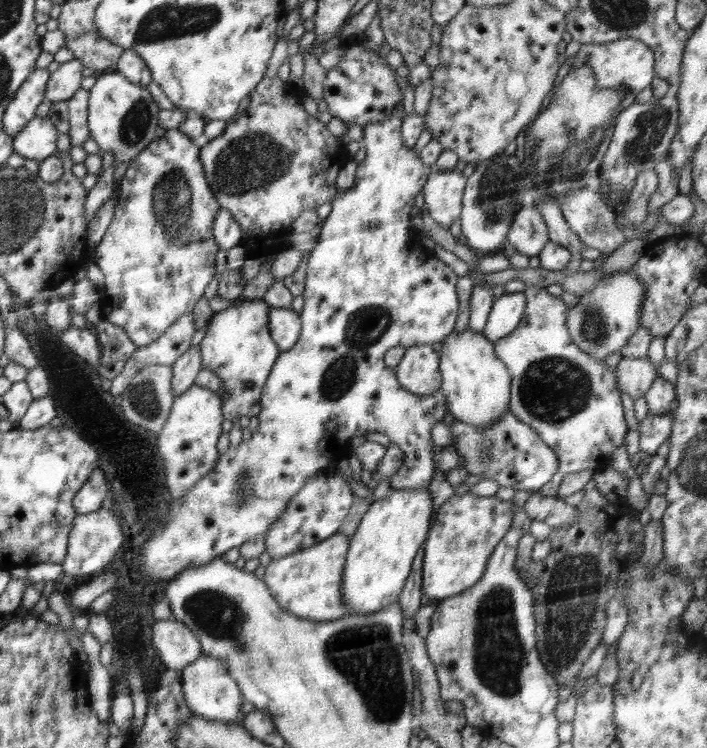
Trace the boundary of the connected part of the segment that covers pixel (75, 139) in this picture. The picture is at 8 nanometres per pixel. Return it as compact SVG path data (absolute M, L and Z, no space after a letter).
M78 91L67 100L69 110L69 135L71 146L82 146L83 142L91 137L88 114L90 108L90 92Z

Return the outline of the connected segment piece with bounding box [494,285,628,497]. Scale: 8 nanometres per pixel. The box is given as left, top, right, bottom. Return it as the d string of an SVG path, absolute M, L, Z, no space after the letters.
M539 285L527 286L524 316L508 336L494 342L496 356L512 374L509 411L522 422L531 426L548 446L551 446L559 460L555 475L537 492L547 497L556 497L558 484L568 473L581 470L600 470L599 462L608 462L610 454L623 444L628 426L620 391L616 384L615 370L582 352L571 341L566 328L568 306L562 298L556 298Z

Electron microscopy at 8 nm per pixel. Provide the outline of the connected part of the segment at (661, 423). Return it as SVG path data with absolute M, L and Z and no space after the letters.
M669 413L650 414L639 421L639 449L641 456L653 455L671 434L673 420Z

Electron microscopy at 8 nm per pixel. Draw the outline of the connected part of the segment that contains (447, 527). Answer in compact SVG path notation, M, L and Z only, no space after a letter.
M470 491L464 495L454 495L450 500L441 504L434 524L431 524L429 533L424 542L424 558L422 565L421 590L428 598L442 599L462 594L467 588L474 586L480 580L487 567L488 559L494 547L500 544L503 536L511 527L516 514L516 506L511 501L500 501L494 496L480 497Z

